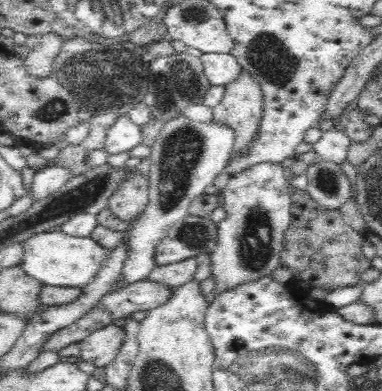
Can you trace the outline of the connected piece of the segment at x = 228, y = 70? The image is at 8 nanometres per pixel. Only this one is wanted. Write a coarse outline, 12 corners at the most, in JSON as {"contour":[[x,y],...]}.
{"contour":[[201,54],[212,86],[227,86],[242,73],[229,54]]}

